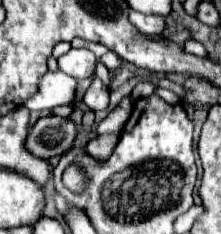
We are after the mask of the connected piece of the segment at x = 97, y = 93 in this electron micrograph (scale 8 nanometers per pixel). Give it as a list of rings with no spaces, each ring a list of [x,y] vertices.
[[[94,78],[94,82],[90,84],[90,88],[84,94],[84,104],[90,110],[106,110],[108,102],[110,102],[108,100],[108,88],[98,78]]]

